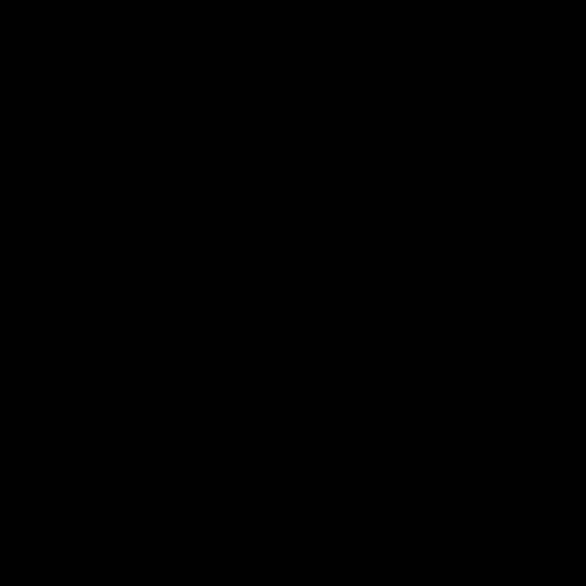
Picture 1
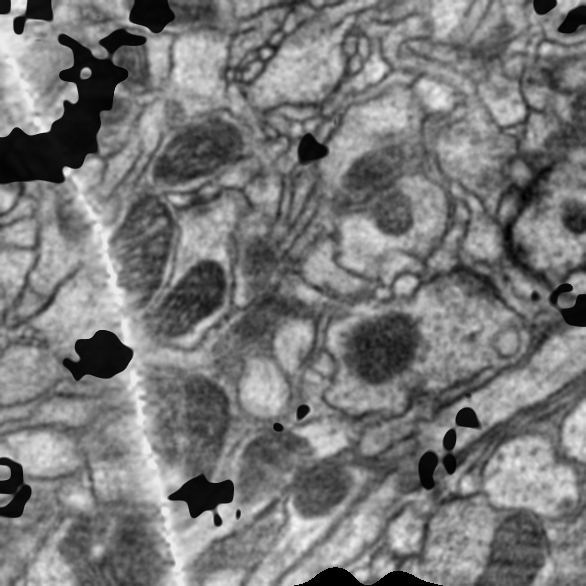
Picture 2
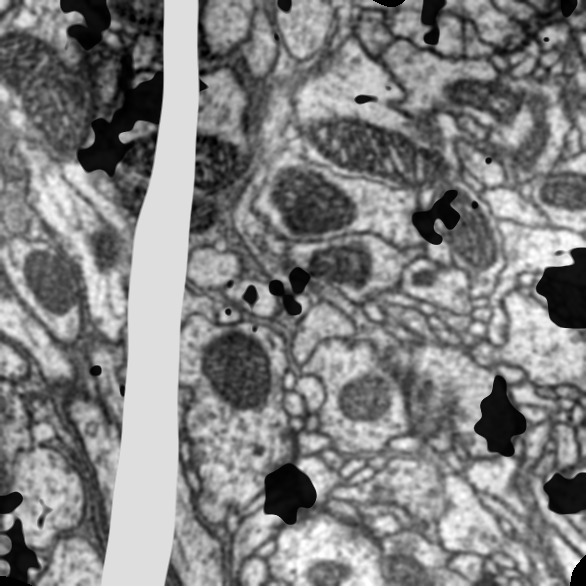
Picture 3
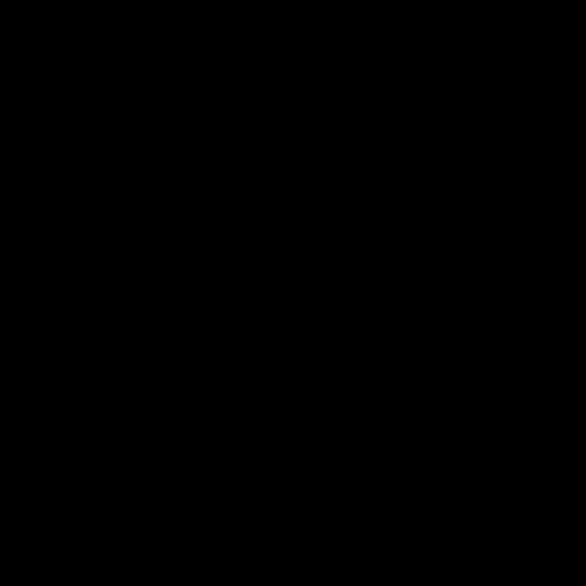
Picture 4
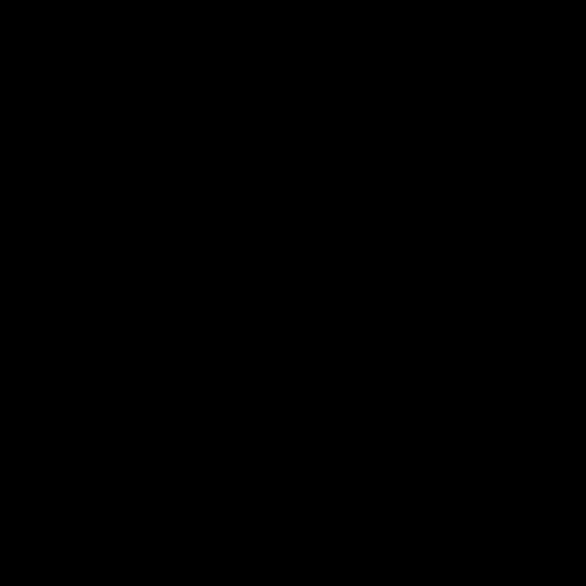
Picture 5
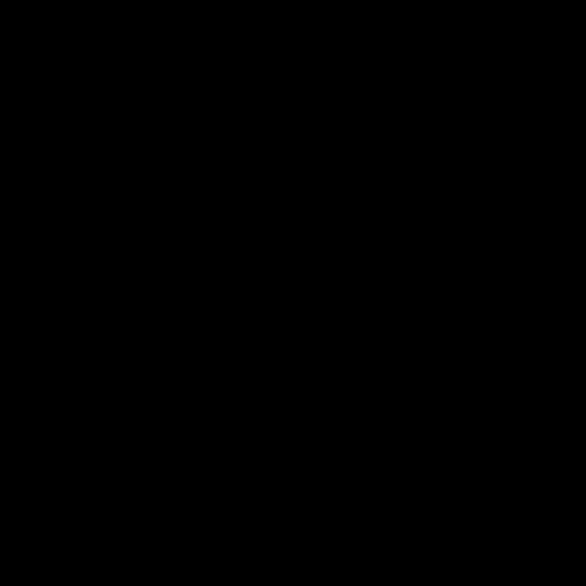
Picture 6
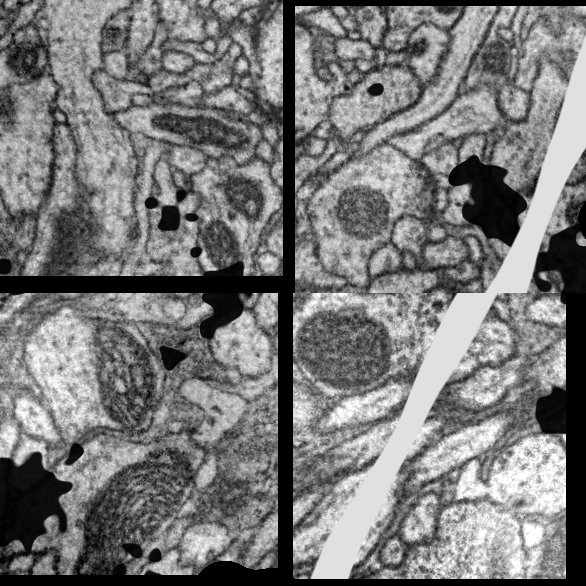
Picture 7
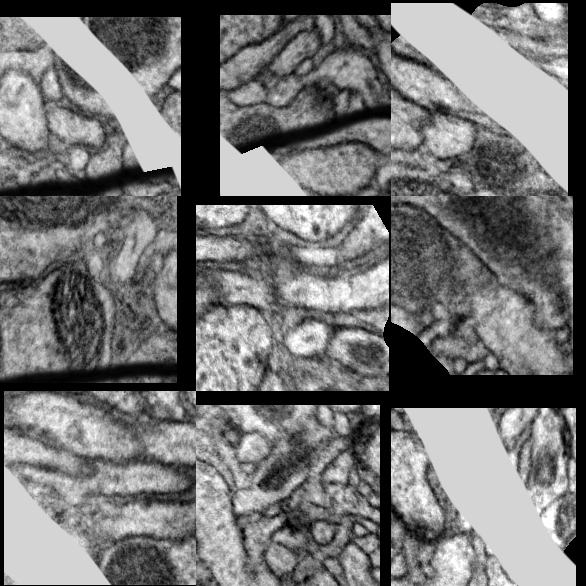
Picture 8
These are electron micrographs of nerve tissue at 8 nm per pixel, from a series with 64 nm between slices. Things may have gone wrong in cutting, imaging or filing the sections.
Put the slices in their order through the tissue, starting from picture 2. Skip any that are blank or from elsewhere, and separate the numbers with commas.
2, 3, 7, 8

